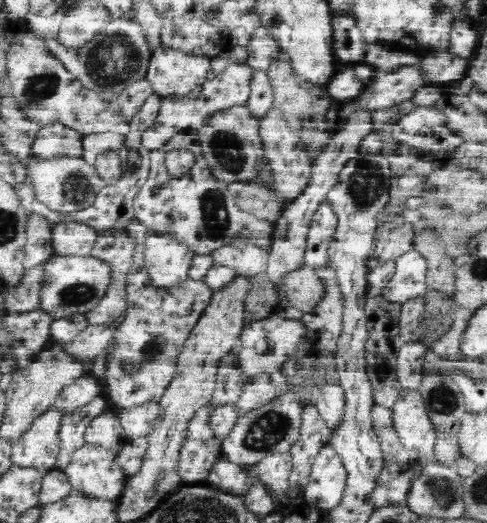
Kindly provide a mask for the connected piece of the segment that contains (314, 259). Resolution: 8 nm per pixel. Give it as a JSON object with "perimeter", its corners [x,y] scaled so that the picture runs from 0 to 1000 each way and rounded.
{"perimeter":[[[659,384],[639,409],[628,449],[624,509],[651,514],[674,501],[676,468],[696,434],[696,413],[680,384]]]}

